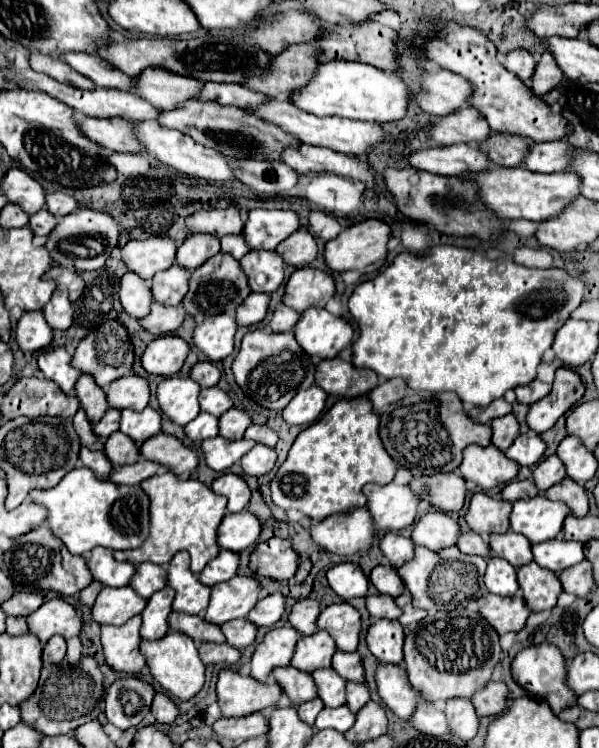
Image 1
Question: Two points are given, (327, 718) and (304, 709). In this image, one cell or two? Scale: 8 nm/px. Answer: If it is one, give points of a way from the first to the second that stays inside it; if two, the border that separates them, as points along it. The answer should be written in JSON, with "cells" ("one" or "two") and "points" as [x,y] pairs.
{"cells":"two","points":[[314,726],[316,717],[320,714],[320,711],[323,711],[325,709],[325,707]]}

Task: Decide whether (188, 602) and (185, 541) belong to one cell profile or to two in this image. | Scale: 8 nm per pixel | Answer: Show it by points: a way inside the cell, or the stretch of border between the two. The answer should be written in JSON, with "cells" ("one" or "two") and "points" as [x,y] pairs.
{"cells":"two","points":[[166,567],[170,564],[170,561],[172,561],[176,553],[179,553],[180,551],[187,551],[191,557],[192,573],[198,576]]}

